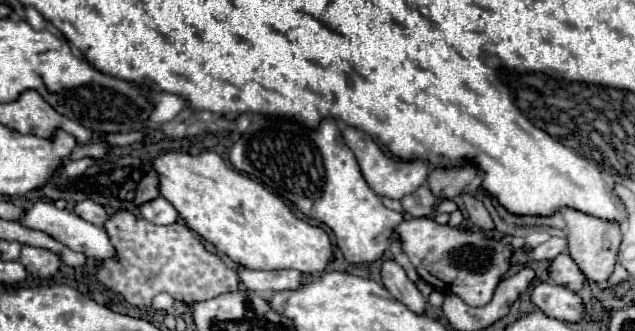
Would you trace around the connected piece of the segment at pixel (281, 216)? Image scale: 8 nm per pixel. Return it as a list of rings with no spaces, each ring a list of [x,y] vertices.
[[[183,152],[163,154],[153,162],[153,166],[159,174],[161,196],[177,208],[179,216],[193,232],[211,242],[217,248],[217,252],[229,256],[235,264],[241,264],[249,270],[295,268],[305,274],[321,274],[333,260],[331,238],[323,228],[297,218],[279,196],[275,196],[261,184],[253,182],[251,178],[243,176],[241,172],[227,168],[217,152],[203,152],[199,156],[189,156]]]

